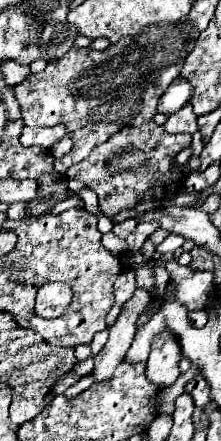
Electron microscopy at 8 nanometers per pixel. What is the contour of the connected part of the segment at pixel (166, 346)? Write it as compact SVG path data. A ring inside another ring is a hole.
M168 331L160 333L152 341L150 359L146 363L146 377L154 381L154 385L160 389L170 387L180 377L178 361L180 361L180 345L176 337Z

